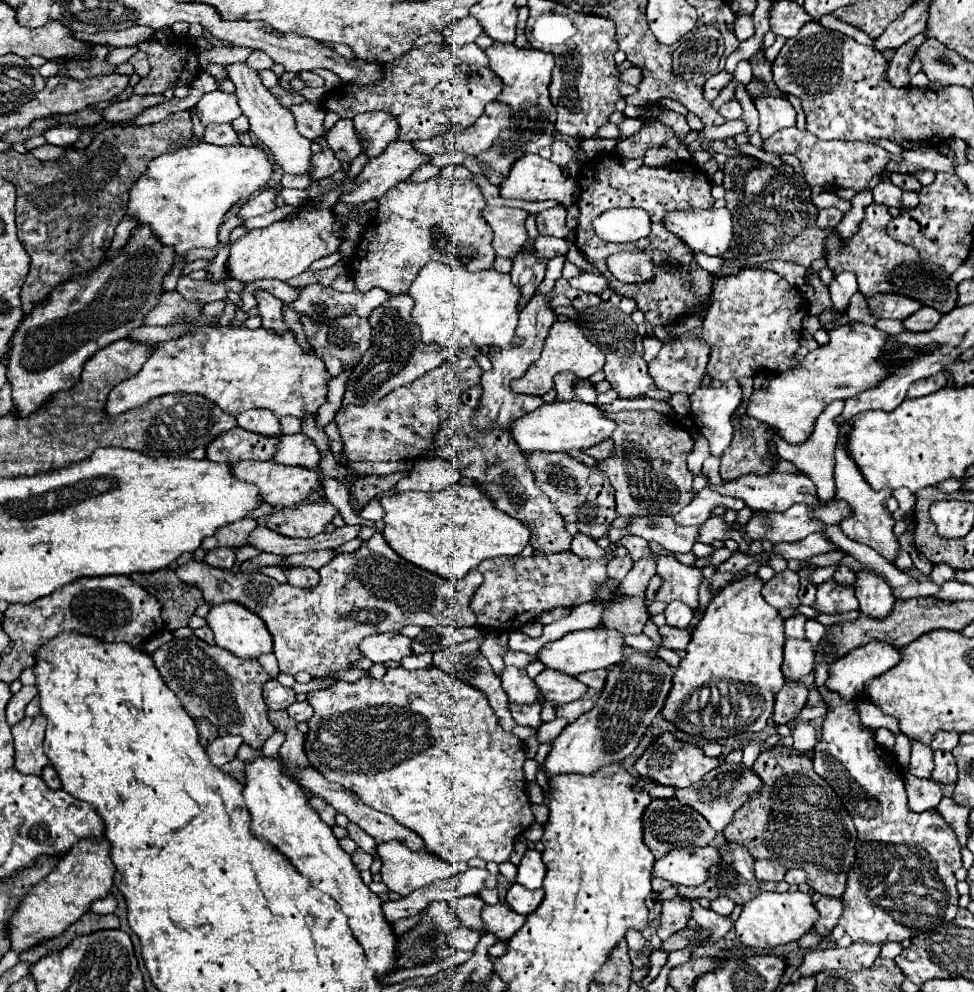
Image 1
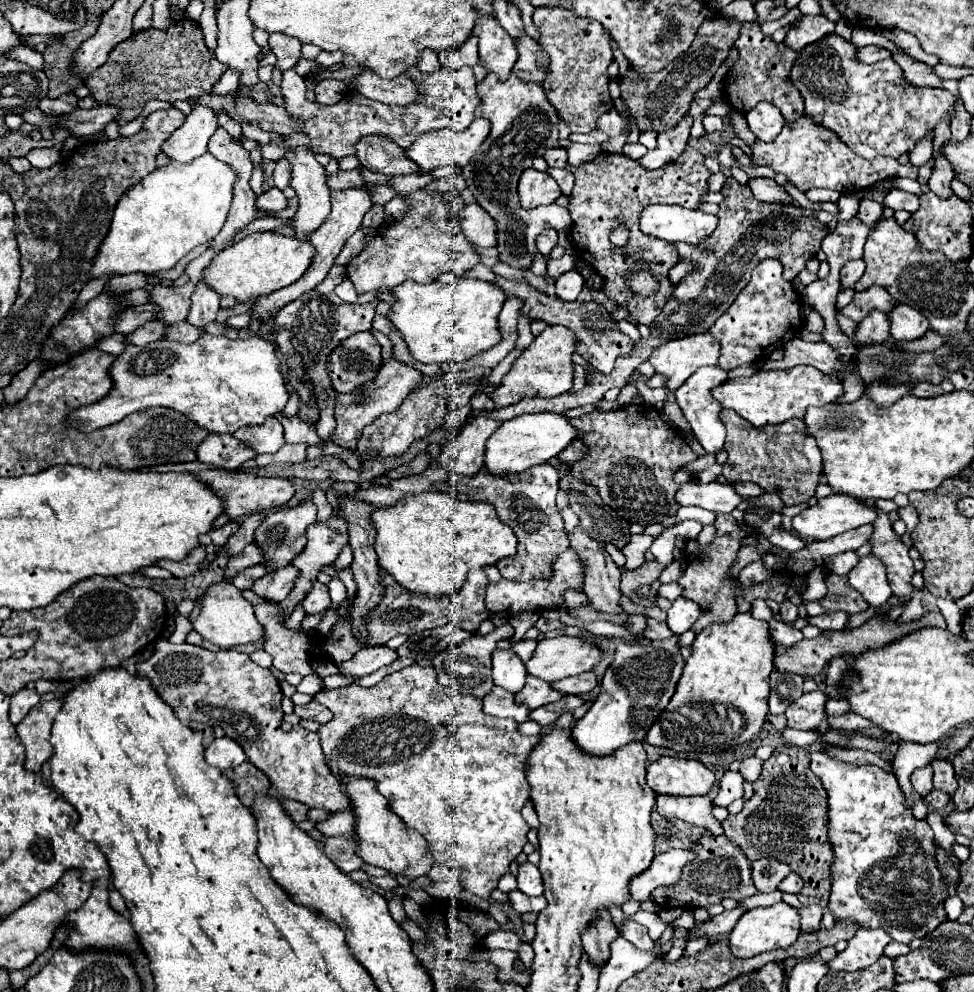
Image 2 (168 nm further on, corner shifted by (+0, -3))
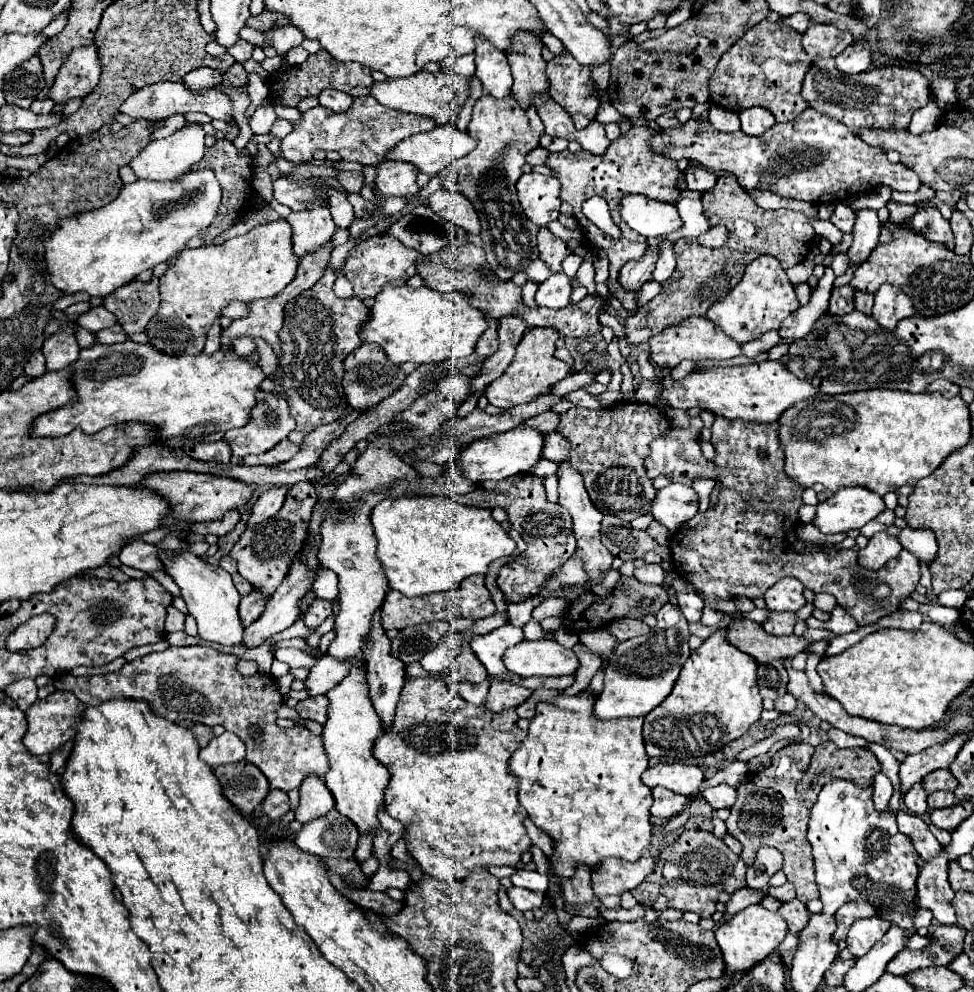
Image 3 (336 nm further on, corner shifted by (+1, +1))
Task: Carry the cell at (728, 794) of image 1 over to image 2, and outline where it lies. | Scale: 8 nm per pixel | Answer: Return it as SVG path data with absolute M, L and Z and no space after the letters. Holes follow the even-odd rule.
M656 796L656 812L668 820L676 818L682 822L690 822L696 826L708 828L712 834L722 834L722 826L716 826L716 818L710 814L712 800L708 796Z

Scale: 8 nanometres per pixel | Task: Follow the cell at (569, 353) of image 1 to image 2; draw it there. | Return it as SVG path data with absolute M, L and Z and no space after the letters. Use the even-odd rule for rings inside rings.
M548 326L534 342L516 358L510 372L502 378L502 384L492 392L494 404L510 406L524 396L558 396L572 388L572 354L576 352L576 338L564 326Z

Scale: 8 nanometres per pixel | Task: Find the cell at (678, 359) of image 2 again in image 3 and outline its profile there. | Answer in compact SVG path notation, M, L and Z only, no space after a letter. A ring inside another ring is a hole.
M693 316L691 320L685 320L683 324L665 328L659 336L653 336L649 346L651 346L653 362L665 370L675 368L683 360L693 360L693 362L727 360L727 358L735 358L741 354L741 346L735 340L731 340L723 330L719 330L715 324L711 324L709 318L701 318L701 316Z

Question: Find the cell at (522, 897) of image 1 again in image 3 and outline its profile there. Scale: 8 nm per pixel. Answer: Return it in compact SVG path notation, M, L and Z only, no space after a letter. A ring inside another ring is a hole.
M509 888L507 896L511 900L511 904L525 912L525 910L535 910L541 908L545 902L545 894L543 892L531 892L531 890L523 890L523 888Z

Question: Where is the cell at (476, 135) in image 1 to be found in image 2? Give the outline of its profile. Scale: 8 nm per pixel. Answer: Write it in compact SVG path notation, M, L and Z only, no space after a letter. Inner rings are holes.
M478 118L470 124L470 128L462 132L452 132L452 128L426 132L424 136L418 136L418 140L414 140L414 144L404 152L426 172L440 166L462 168L476 154L480 144L486 140L488 132L490 122Z

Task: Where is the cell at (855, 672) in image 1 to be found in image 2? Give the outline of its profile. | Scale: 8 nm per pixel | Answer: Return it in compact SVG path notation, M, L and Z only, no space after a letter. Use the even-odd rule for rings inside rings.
M820 690L802 694L784 712L786 718L788 718L788 726L798 728L798 730L816 730L816 728L820 728L822 720L826 718L824 716L826 700L828 700L828 696Z

